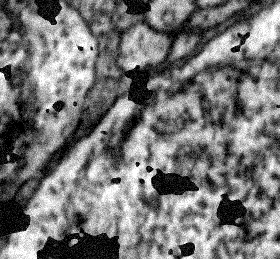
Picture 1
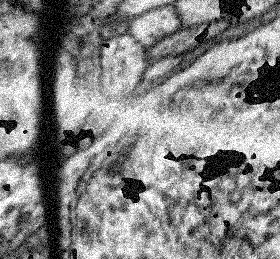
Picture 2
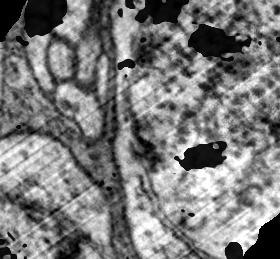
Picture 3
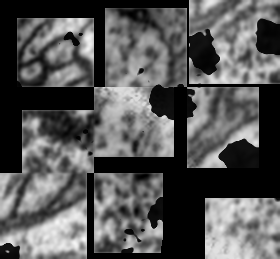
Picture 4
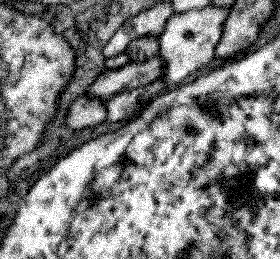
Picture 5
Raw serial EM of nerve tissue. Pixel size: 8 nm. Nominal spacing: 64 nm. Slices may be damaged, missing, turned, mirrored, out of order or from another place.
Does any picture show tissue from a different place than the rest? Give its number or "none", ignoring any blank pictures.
none

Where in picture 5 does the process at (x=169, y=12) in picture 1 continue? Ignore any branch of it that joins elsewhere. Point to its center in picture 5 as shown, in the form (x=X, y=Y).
(x=141, y=50)

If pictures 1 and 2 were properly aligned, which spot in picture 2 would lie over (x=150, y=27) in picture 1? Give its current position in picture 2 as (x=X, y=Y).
(x=140, y=40)

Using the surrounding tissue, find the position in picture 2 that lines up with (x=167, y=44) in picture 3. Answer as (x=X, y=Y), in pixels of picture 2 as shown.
(x=211, y=115)

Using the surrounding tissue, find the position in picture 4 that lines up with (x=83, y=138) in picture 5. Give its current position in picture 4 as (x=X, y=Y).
(x=234, y=124)

